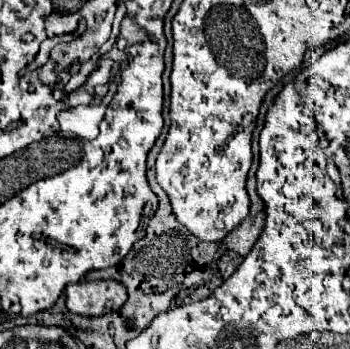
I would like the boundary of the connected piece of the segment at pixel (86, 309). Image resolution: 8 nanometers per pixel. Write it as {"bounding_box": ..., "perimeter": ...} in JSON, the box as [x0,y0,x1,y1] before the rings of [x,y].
{"bounding_box":[66,280,126,316],"perimeter":[[[84,280],[66,286],[66,308],[78,316],[104,316],[120,310],[126,298],[126,288],[116,280]]]}

